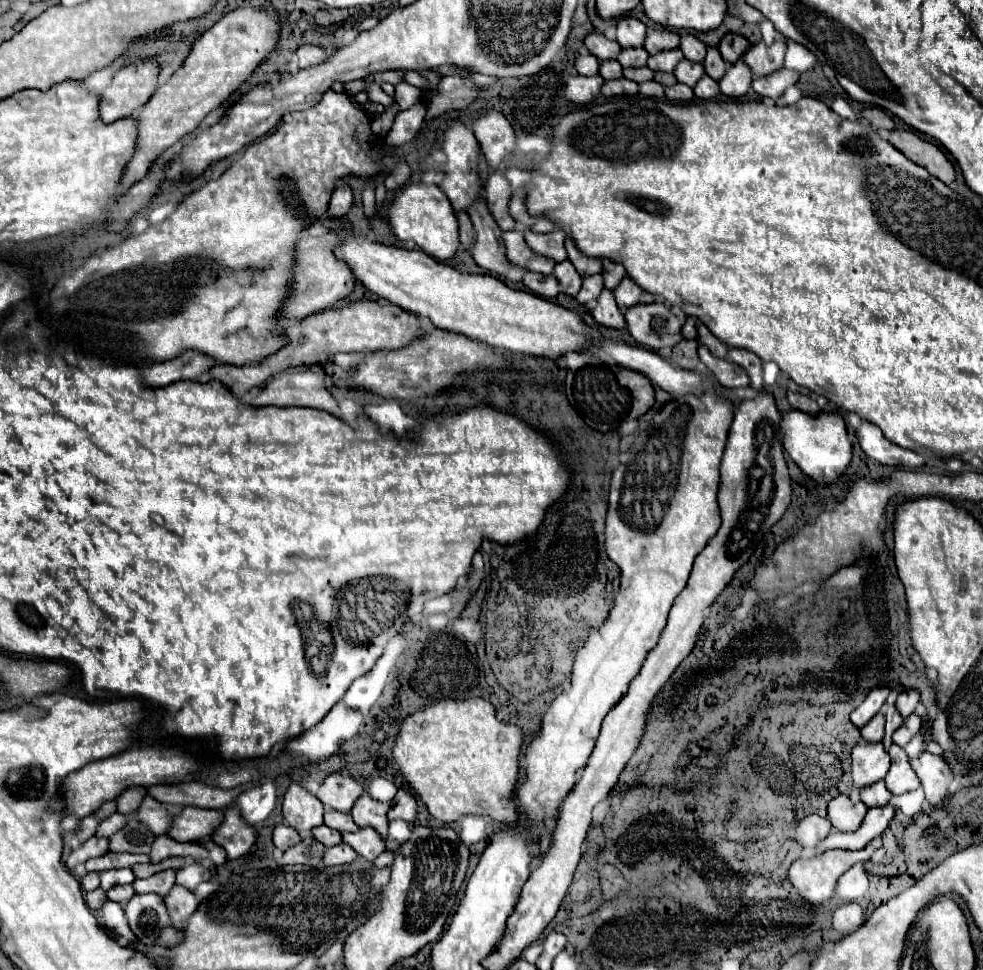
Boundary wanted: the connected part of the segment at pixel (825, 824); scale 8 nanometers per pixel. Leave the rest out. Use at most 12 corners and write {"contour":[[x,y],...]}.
{"contour":[[817,814],[797,826],[801,846],[817,846],[831,832],[831,822]]}

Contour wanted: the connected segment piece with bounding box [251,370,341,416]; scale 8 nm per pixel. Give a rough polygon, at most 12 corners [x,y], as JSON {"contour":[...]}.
{"contour":[[275,376],[251,406],[309,406],[341,416],[323,376]]}

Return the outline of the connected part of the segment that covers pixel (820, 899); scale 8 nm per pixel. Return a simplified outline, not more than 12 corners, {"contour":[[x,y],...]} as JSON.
{"contour":[[881,848],[831,850],[795,860],[787,880],[811,904],[833,896],[837,878]]}

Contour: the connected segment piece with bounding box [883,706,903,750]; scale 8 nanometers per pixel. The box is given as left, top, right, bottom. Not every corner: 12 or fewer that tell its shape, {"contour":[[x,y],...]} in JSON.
{"contour":[[885,706],[887,718],[883,746],[891,748],[893,732],[903,724],[895,706]]}

